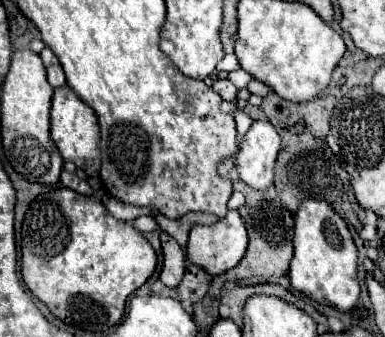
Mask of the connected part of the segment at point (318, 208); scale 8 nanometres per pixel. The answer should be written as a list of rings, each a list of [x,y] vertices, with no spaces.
[[[306,200],[294,214],[294,258],[290,264],[290,284],[310,300],[324,302],[340,312],[350,312],[360,296],[358,252],[346,222],[320,200]]]

